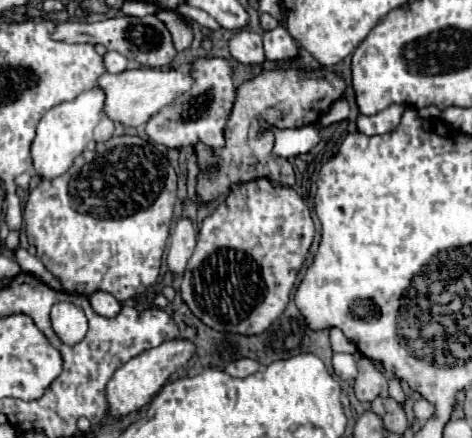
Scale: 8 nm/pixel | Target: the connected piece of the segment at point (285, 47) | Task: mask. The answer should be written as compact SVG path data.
M278 25L276 29L264 31L262 41L264 41L266 59L270 59L270 61L290 59L290 57L294 57L298 53L296 41L290 37L290 33L282 25Z

